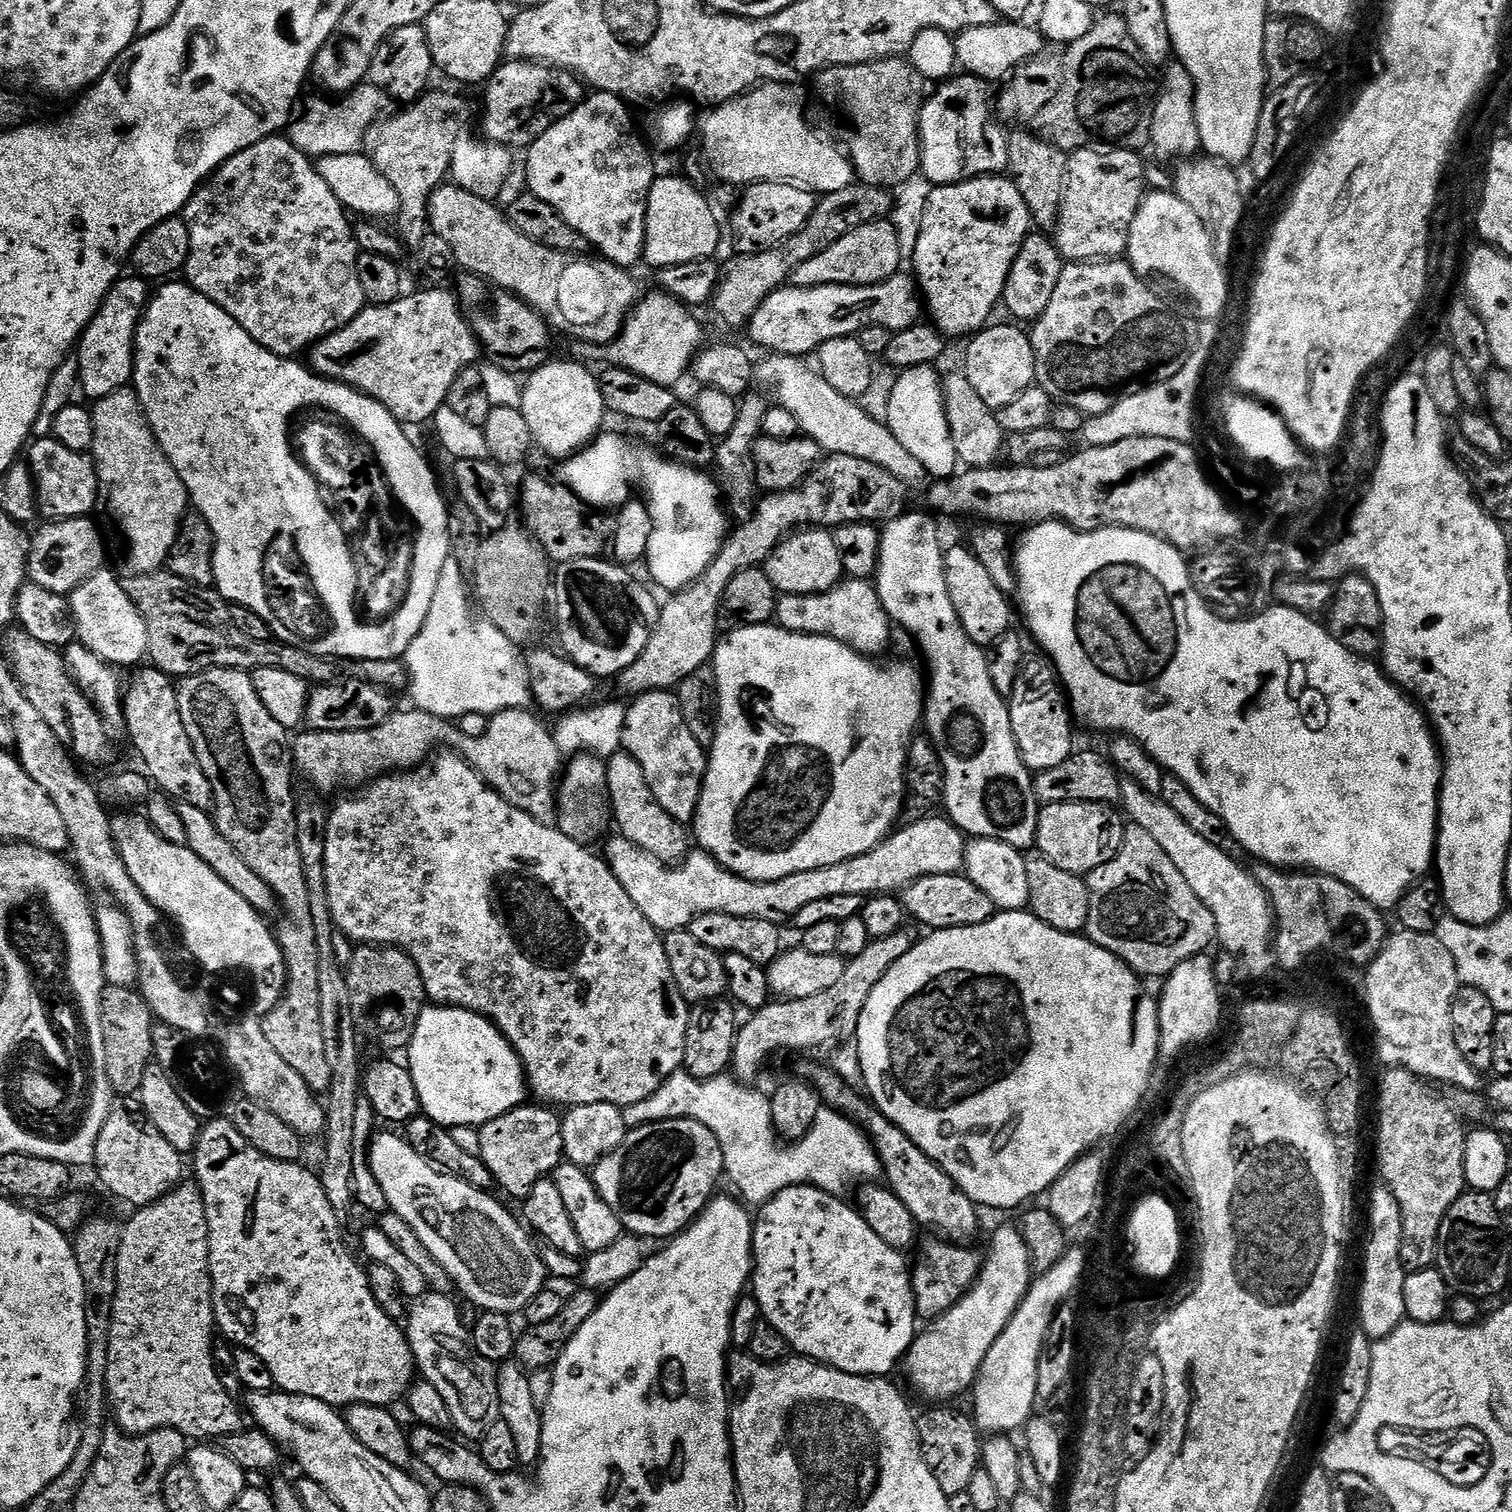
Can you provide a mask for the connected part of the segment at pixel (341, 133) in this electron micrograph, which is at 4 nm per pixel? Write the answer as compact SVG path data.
M365 82L357 88L353 88L343 98L337 99L340 100L337 104L328 105L323 100L325 97L320 96L301 95L295 106L292 107L292 119L289 120L286 129L287 140L298 150L306 153L309 158L354 154L361 151L365 147L363 145L364 135L368 131L369 135L377 121L389 111L389 109L387 110L388 104L390 105L388 93L371 82Z

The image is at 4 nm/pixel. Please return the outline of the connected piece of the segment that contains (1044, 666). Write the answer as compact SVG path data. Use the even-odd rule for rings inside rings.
M1029 655L1020 667L1018 682L1014 682L1012 695L1007 697L1010 726L1020 757L1029 772L1035 774L1050 770L1061 762L1066 762L1074 751L1072 745L1072 720L1066 693L1057 677L1051 660L1043 655Z

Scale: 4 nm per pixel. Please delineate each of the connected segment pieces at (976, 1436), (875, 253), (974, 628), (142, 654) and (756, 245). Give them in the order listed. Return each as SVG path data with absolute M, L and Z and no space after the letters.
M952 1406L929 1408L932 1408L929 1412L921 1411L916 1418L922 1458L926 1466L930 1466L930 1474L938 1478L938 1486L942 1486L947 1496L967 1492L970 1478L974 1478L977 1468L982 1464L982 1436L975 1419L967 1411L955 1412Z
M887 219L876 220L872 224L850 230L850 234L838 238L834 246L822 250L822 254L814 254L814 258L808 259L807 262L802 262L802 266L794 270L790 284L793 288L813 288L827 284L842 286L881 284L901 271L900 252L902 246L898 242L893 224Z
M960 544L949 547L944 553L944 569L946 590L950 590L950 602L954 602L954 610L958 610L958 622L962 622L962 630L970 634L979 648L991 649L992 645L1013 631L1009 593L998 590L998 585L986 571L986 566L978 562L971 547L964 545L963 548Z
M101 568L89 580L82 582L82 586L70 593L76 623L76 640L85 644L105 664L139 665L139 660L143 661L148 654L146 622L142 622L138 606L134 606L130 594L126 594L121 577L116 577L110 568Z
M762 182L749 184L743 189L744 197L732 216L732 236L736 239L737 253L749 256L762 250L770 250L786 238L798 234L814 214L817 193L807 192L793 184Z

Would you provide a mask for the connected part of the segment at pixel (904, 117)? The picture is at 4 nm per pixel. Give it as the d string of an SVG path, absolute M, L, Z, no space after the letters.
M889 58L872 64L823 68L815 73L815 80L817 98L848 123L843 143L859 183L893 190L920 171L920 111L926 99L926 81L907 59Z

